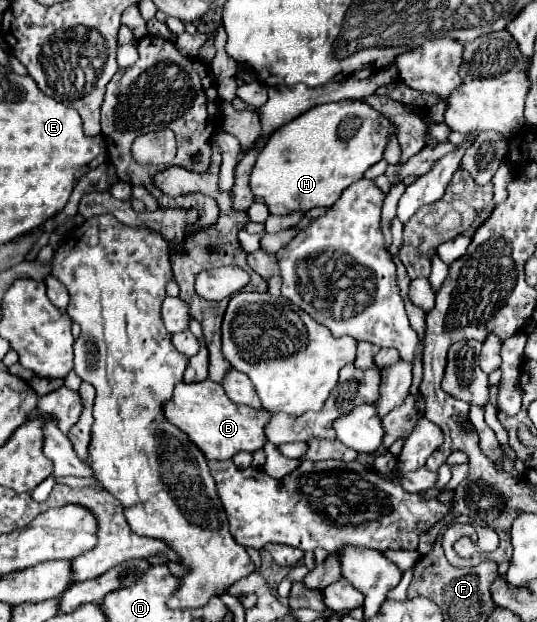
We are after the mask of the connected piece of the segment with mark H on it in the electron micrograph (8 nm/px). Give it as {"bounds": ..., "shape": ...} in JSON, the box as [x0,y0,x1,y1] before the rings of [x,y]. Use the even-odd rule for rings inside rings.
{"bounds":[250,99,394,215],"shape":[[[360,99],[316,105],[268,137],[252,169],[250,189],[264,199],[270,215],[332,207],[346,187],[382,159],[392,133],[394,125]]]}

